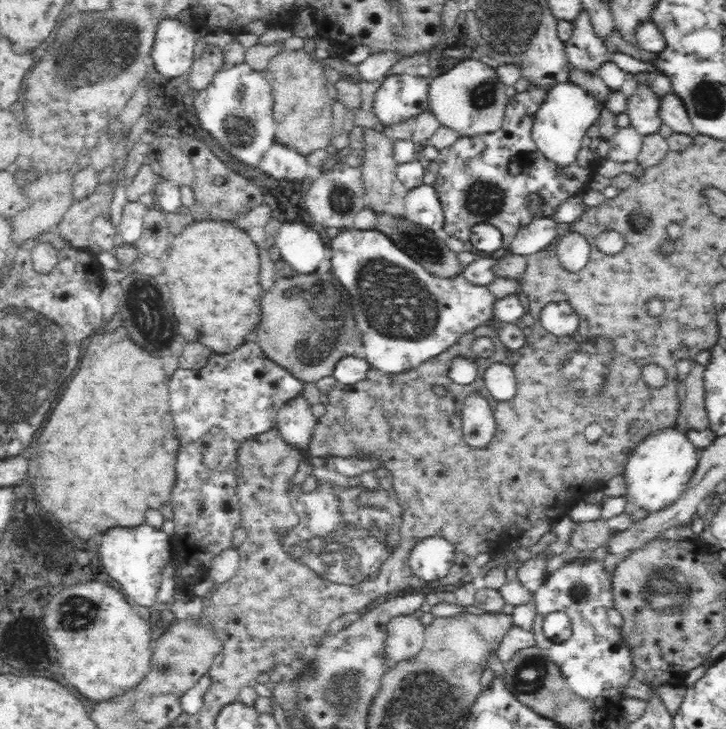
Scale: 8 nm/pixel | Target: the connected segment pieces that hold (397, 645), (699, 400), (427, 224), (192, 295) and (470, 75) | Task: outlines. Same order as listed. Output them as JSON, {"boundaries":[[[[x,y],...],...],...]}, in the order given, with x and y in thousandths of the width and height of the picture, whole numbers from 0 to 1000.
{"boundaries":[[[[569,841],[540,848],[533,866],[530,903],[540,908],[570,900],[583,888],[585,860]]],[[[957,497],[948,510],[945,543],[942,543],[939,569],[950,588],[967,590],[978,586],[974,562],[972,513],[975,501]]],[[[581,254],[561,262],[556,289],[562,305],[599,320],[610,320],[612,287],[598,255]]],[[[284,299],[259,303],[247,322],[234,325],[234,336],[226,350],[227,373],[237,376],[240,384],[234,390],[240,431],[245,436],[248,455],[256,466],[275,469],[292,481],[309,484],[322,480],[339,468],[336,464],[347,462],[342,455],[350,450],[355,439],[353,422],[358,403],[358,390],[355,390],[358,346],[340,317],[329,314],[311,300]]],[[[640,80],[623,93],[596,107],[591,115],[591,152],[614,177],[625,180],[631,189],[661,188],[691,176],[701,133],[679,95],[667,86]]]]}

